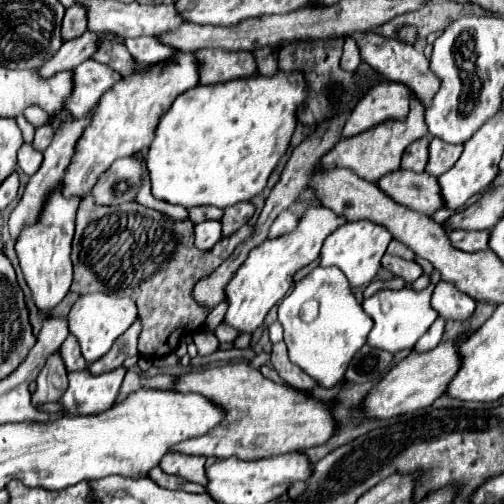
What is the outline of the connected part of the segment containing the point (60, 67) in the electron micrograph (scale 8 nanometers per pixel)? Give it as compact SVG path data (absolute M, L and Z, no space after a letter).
M86 31L82 37L72 39L72 41L66 41L66 43L60 47L60 51L58 51L50 61L46 61L46 63L38 69L38 73L44 75L44 79L48 79L48 77L52 77L54 73L74 69L76 65L80 65L82 61L86 61L88 57L92 57L92 53L96 51L96 41L98 41L98 37L100 37L100 35Z

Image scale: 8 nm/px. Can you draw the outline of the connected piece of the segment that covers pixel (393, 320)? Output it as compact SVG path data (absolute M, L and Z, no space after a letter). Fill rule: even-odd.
M404 287L400 291L390 291L390 289L380 291L370 299L366 299L362 307L374 321L374 327L368 333L368 345L390 353L412 349L414 343L430 329L430 325L438 317L438 313L430 305L430 295L432 295L432 287L424 291L414 291L412 287Z

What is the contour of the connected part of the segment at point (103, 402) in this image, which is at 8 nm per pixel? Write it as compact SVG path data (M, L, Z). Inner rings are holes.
M118 367L104 375L92 375L88 369L68 373L70 385L60 399L60 403L64 405L64 415L92 415L110 409L110 405L118 397L124 375L126 367Z

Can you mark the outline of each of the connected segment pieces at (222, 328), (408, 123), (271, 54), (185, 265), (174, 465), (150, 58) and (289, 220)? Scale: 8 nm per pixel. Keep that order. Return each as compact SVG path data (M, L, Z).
M222 322L214 332L220 343L233 343L240 335L240 332Z
M412 95L410 101L410 113L404 121L396 121L396 119L388 119L380 125L374 125L372 129L358 133L354 137L348 139L340 139L324 157L322 157L322 167L324 169L334 169L334 167L348 167L352 169L356 175L360 175L366 181L378 181L380 177L384 177L390 171L400 169L400 159L404 149L412 143L418 141L420 137L428 135L426 123L424 123L424 105L420 103L418 97Z
M264 47L260 51L254 51L254 55L256 55L256 63L258 63L260 75L266 75L266 77L276 75L276 71L278 71L278 65L276 65L276 49Z
M82 197L76 215L76 235L72 241L72 265L74 265L74 281L70 291L78 295L102 291L114 293L120 297L130 297L138 305L138 315L142 321L142 333L138 341L138 351L142 357L164 357L176 351L178 341L186 333L204 331L204 321L208 317L208 309L194 301L192 289L196 281L208 277L222 261L226 261L234 247L242 243L252 233L250 225L240 227L234 235L220 239L212 249L200 251L194 247L194 225L192 221L172 221L162 213L142 207L136 201L116 205L116 207L96 207L92 197Z
M168 453L168 457L164 457L164 461L160 461L160 469L168 475L176 475L186 481L206 485L204 463L206 463L204 457L184 455L184 453Z
M156 37L132 39L132 41L124 41L124 45L132 53L132 59L136 61L136 65L154 65L158 61L166 61L176 51L168 45L162 45Z
M290 211L280 213L280 215L274 219L274 223L270 225L268 239L272 239L272 237L280 237L280 235L288 233L290 229L296 229L296 223L298 223L298 217L296 217L296 215L292 215Z

